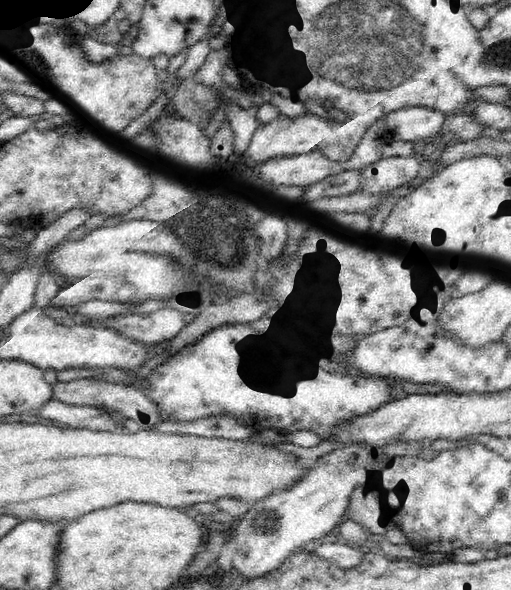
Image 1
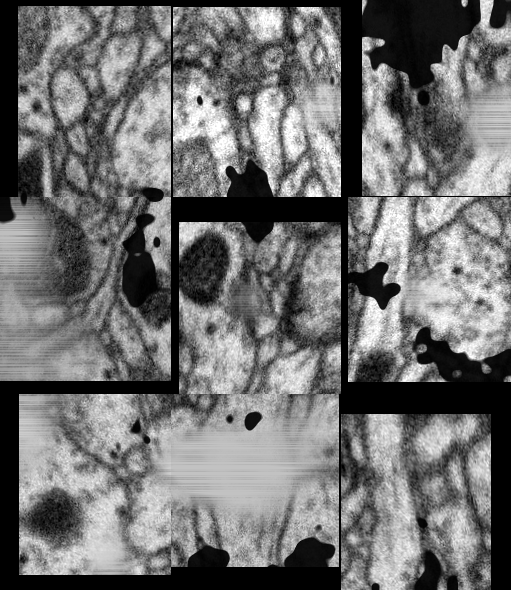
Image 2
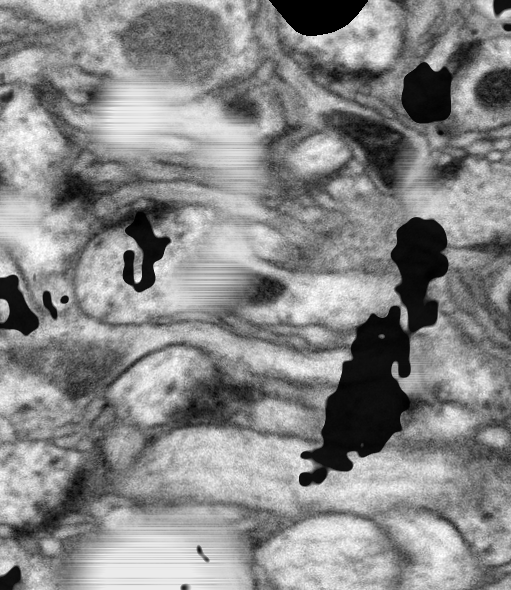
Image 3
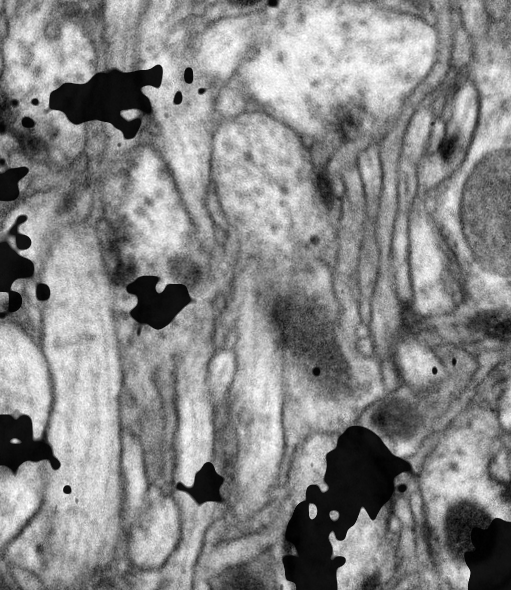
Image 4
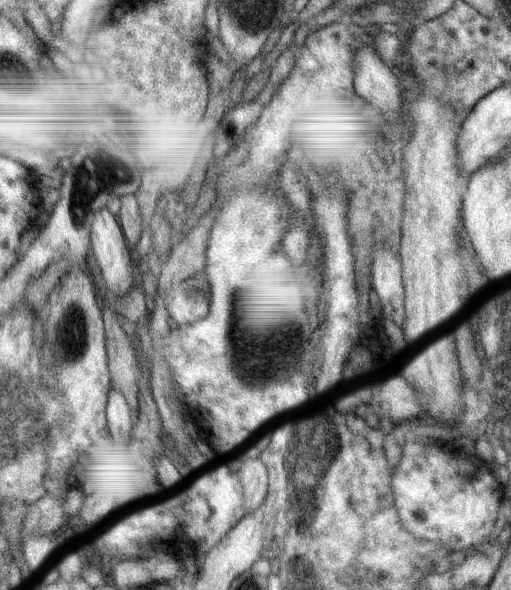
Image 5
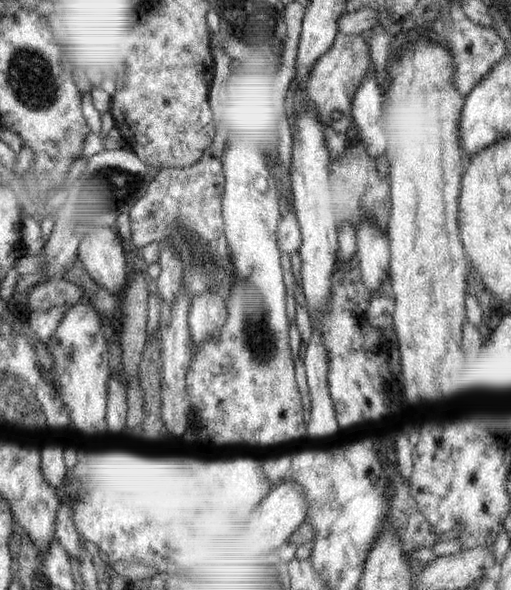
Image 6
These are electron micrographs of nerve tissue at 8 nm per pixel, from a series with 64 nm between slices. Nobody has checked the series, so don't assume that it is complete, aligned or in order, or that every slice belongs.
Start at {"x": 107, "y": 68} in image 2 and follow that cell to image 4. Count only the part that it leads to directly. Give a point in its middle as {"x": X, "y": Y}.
{"x": 414, "y": 145}

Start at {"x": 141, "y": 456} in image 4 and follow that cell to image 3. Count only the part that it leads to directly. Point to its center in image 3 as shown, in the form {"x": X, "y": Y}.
{"x": 452, "y": 421}

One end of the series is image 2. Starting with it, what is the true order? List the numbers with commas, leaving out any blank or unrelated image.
2, 1, 4, 6, 3, 5

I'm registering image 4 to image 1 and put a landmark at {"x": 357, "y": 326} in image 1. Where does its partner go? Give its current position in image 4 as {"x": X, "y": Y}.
{"x": 223, "y": 178}

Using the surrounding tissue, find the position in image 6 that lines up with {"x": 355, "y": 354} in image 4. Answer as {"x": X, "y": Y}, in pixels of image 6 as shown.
{"x": 159, "y": 245}

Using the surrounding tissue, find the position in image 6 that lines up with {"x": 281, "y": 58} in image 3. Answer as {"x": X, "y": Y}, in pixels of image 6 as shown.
{"x": 10, "y": 312}

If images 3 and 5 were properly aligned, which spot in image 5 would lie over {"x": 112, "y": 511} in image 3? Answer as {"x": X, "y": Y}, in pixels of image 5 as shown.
{"x": 471, "y": 410}

